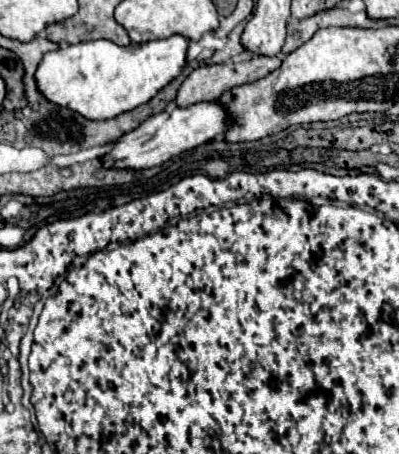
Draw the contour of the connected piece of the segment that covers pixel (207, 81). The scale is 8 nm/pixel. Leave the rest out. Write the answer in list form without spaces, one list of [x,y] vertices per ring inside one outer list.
[[[255,56],[255,58],[249,58],[249,60],[237,62],[237,64],[211,64],[211,66],[201,66],[201,68],[197,68],[197,70],[193,70],[193,72],[183,80],[183,84],[181,84],[179,90],[177,90],[175,104],[181,106],[181,108],[187,108],[187,106],[197,104],[197,102],[213,102],[213,100],[217,100],[225,90],[231,90],[231,88],[241,86],[241,84],[249,84],[249,82],[255,82],[255,80],[267,76],[269,72],[277,70],[279,64],[281,64],[279,58]]]

